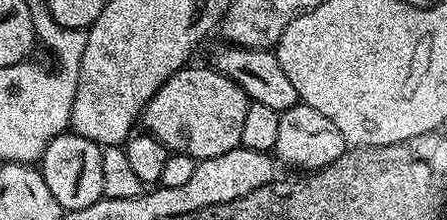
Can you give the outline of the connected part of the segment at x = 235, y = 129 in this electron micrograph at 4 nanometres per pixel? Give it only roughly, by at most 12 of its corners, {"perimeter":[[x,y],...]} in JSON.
{"perimeter":[[184,66],[141,124],[196,162],[241,145],[249,97]]}

